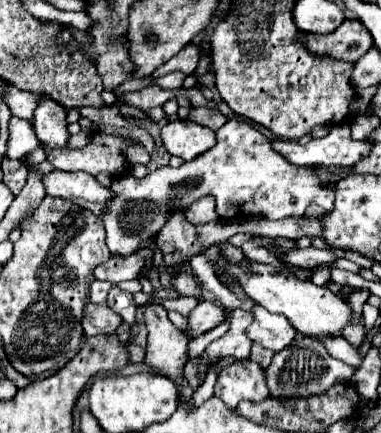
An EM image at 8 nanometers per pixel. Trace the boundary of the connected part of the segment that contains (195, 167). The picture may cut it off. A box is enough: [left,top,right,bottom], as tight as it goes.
[101,120,333,258]

